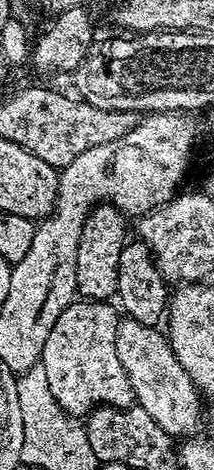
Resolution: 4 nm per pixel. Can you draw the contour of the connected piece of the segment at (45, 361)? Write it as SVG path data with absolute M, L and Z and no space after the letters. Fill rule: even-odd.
M74 300L55 320L55 328L51 328L51 336L47 336L47 344L43 344L40 366L47 372L47 384L51 384L51 396L65 409L70 416L88 416L99 406L132 406L135 399L131 381L127 378L122 361L116 352L116 332L119 314L112 310L108 301Z

